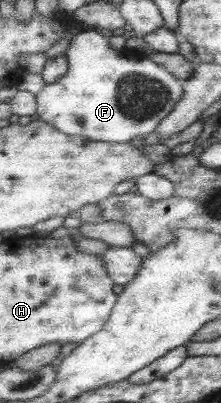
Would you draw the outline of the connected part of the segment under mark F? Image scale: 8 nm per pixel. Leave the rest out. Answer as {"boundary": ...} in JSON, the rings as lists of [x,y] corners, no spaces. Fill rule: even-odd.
{"boundary":[[[96,30],[75,35],[64,54],[67,54],[67,72],[60,79],[45,84],[35,95],[35,118],[52,125],[62,133],[82,136],[90,141],[128,143],[136,137],[146,137],[155,131],[160,120],[174,109],[183,94],[182,81],[167,69],[149,57],[138,59],[127,50],[114,50],[108,38]]]}

